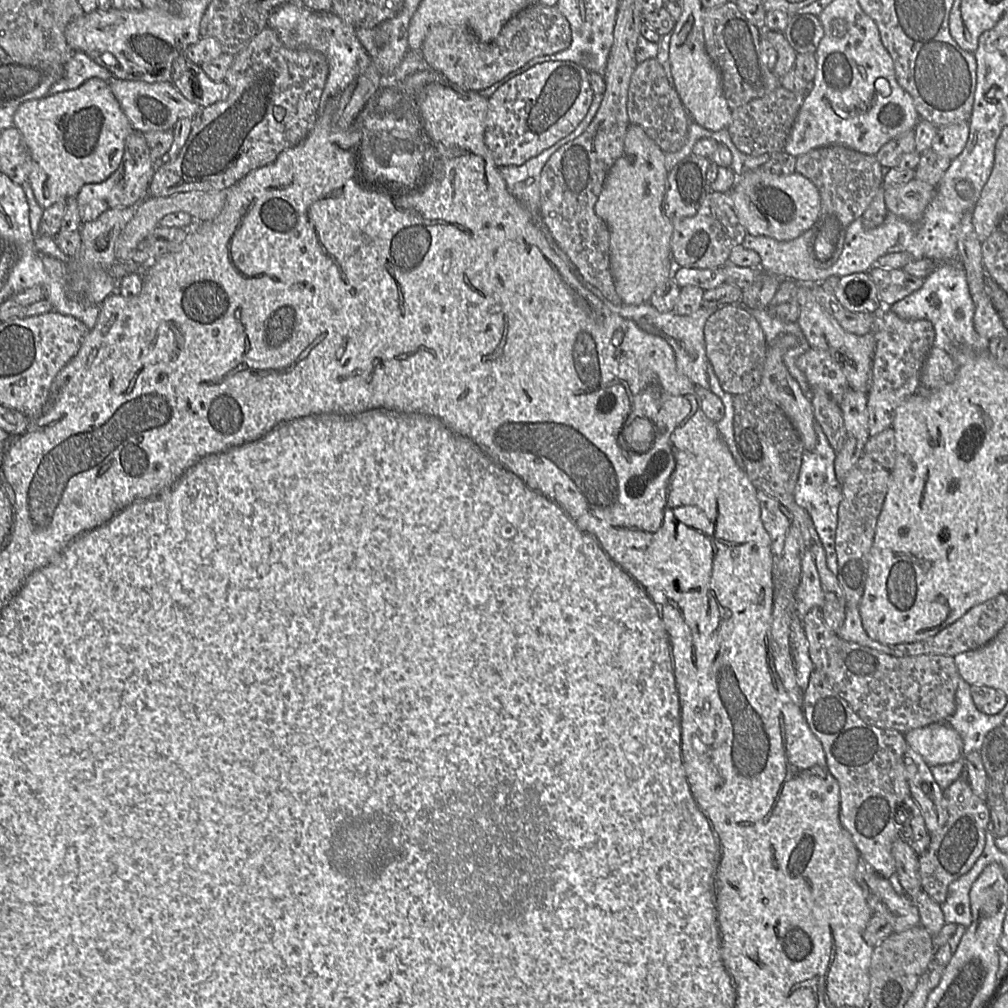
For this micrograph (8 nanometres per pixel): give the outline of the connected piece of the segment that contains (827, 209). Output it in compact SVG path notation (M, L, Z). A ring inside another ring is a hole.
M830 145L810 150L797 158L795 172L811 180L819 190L821 197L821 213L813 225L815 234L811 238L809 254L814 266L820 270L834 265L839 259L845 242L849 225L862 217L872 200L883 186L886 169L877 160L876 155L868 155L843 145Z

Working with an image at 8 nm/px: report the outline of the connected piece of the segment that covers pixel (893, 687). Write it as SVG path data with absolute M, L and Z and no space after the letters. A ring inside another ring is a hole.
M818 607L812 608L802 618L802 626L808 643L808 654L814 668L826 675L833 690L845 699L867 724L905 734L932 723L947 723L948 718L955 713L955 693L962 678L954 657L931 654L897 657L846 641L826 624Z

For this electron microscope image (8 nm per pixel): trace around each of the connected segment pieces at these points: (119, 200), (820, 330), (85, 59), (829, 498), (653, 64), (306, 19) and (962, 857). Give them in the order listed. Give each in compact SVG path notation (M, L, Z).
M132 130L126 141L123 159L114 173L105 181L84 185L76 195L82 223L97 219L114 208L134 208L148 197L148 187L156 171L150 157L150 149L143 133Z
M798 284L797 301L799 305L799 316L796 322L801 329L803 337L800 342L807 342L812 348L828 351L841 364L848 387L856 391L868 392L874 351L874 330L863 336L858 336L842 329L815 299L812 294L812 285Z
M75 51L65 64L63 77L51 86L49 94L74 90L91 78L109 82L112 77L109 70L97 64L86 53Z
M805 450L803 453L802 465L794 489L794 500L799 507L807 512L811 519L819 542L825 550L828 567L836 574L835 537L838 525L838 507L841 501L841 484L837 480L832 464L826 463L824 458L814 451Z
M656 57L638 64L633 72L628 90L627 113L630 124L643 128L665 154L678 151L684 145L690 116Z
M290 2L274 9L268 19L282 43L289 49L308 49L322 53L328 62L329 73L318 108L318 116L325 109L328 100L354 86L360 73L371 63L361 44L356 29L331 12L317 12L303 7L300 3Z
M961 776L949 787L943 789L946 801L947 819L931 834L931 841L925 853L919 857L919 879L922 889L936 902L942 904L948 896L949 885L968 873L983 853L986 841L990 811Z

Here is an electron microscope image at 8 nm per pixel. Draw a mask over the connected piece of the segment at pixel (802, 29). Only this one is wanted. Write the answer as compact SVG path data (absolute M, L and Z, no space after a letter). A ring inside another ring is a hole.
M794 13L790 15L783 34L797 54L815 53L823 38L824 30L819 16Z

